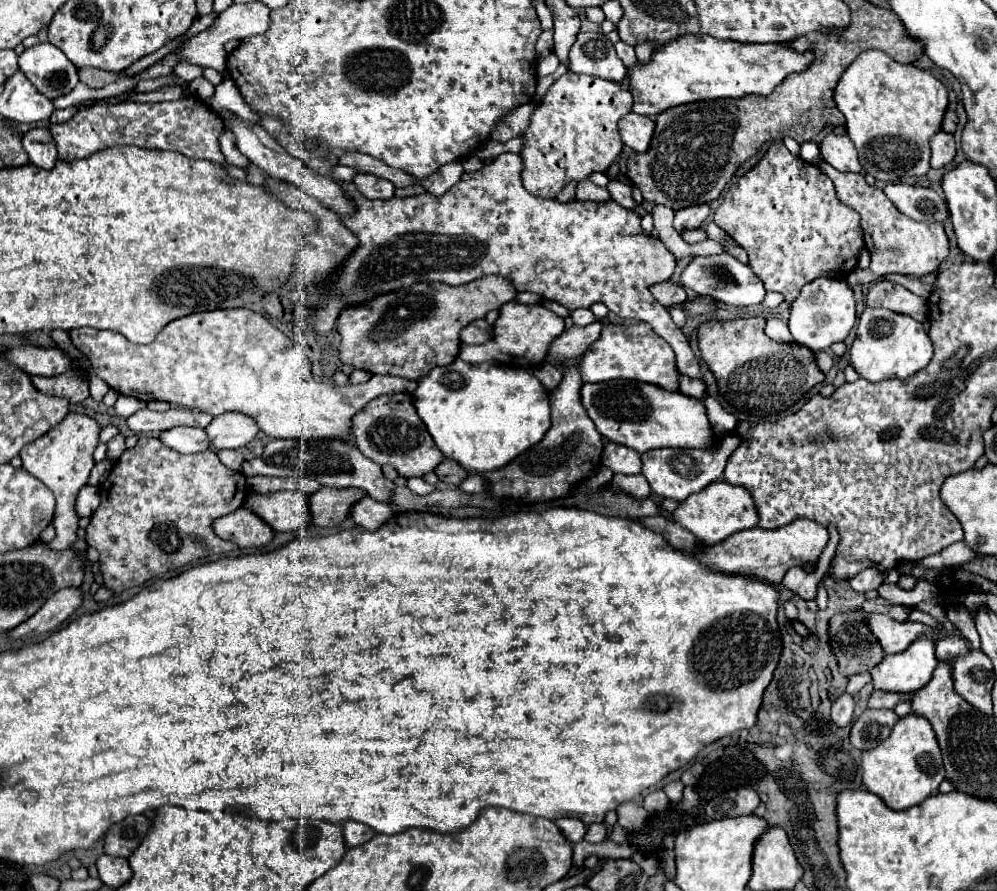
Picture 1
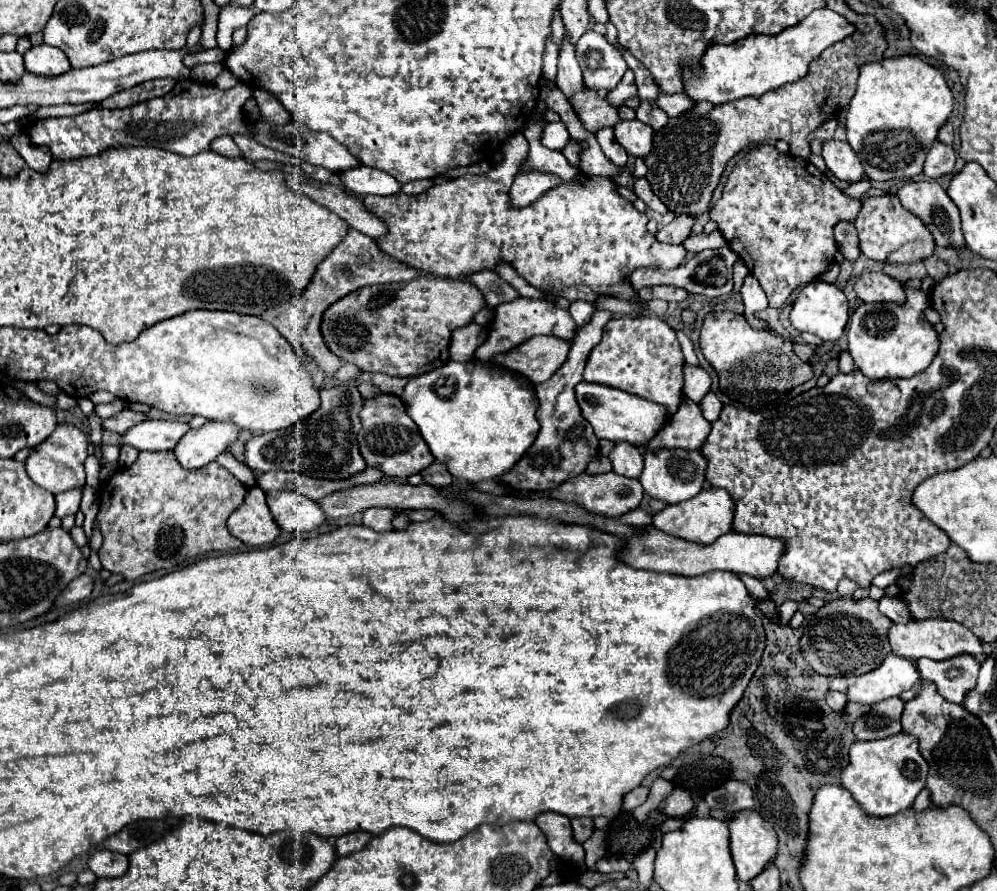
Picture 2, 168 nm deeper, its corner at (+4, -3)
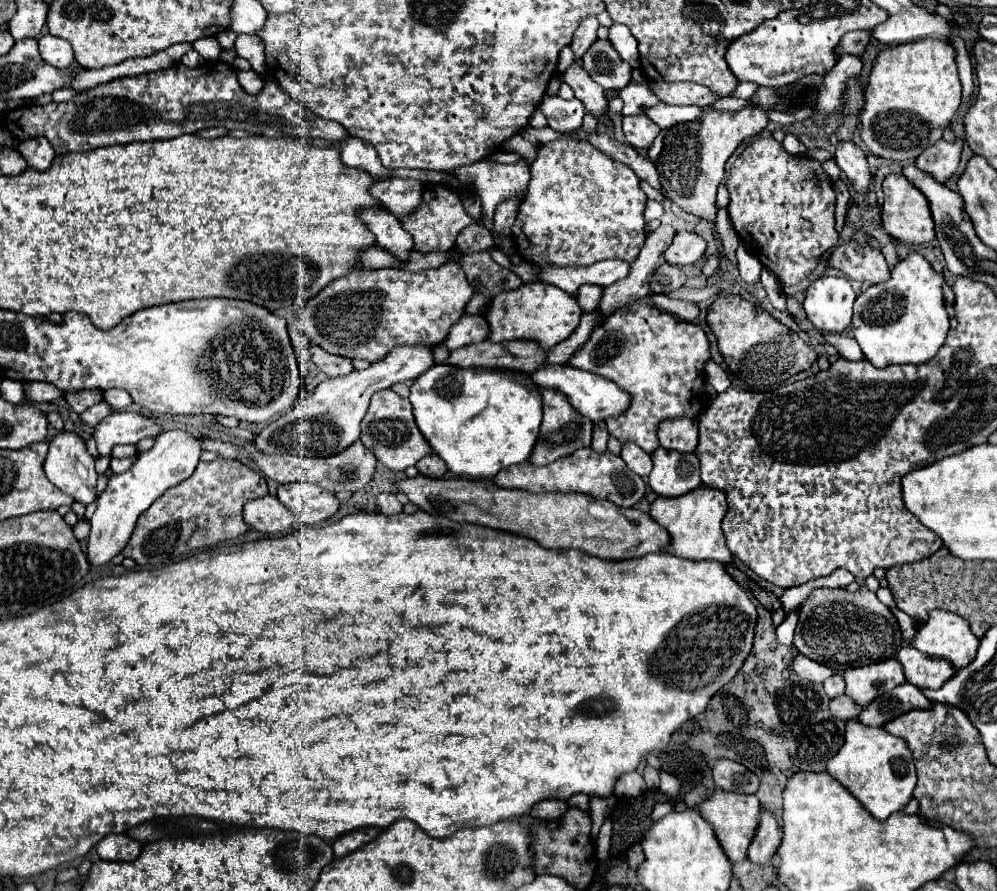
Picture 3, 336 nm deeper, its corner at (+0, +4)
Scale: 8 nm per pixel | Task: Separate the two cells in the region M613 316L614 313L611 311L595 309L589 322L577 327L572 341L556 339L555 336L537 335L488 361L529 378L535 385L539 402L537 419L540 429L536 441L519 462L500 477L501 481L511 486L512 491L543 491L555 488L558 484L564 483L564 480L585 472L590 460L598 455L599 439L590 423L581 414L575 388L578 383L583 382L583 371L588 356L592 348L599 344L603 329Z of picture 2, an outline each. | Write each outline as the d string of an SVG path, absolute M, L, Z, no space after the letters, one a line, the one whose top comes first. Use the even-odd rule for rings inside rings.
M595 309L589 322L577 327L576 335L571 341L567 359L550 379L535 384L535 392L539 402L537 419L540 429L536 441L528 448L519 462L509 472L505 472L501 481L511 486L512 491L529 490L543 491L555 488L564 480L571 479L586 471L590 460L599 453L599 439L594 429L581 414L576 400L575 388L583 382L583 371L588 356L594 346L598 345L603 336L603 329L614 316L608 310Z
M537 335L488 362L519 372L534 385L541 384L564 364L569 348L571 341L556 339L555 336Z

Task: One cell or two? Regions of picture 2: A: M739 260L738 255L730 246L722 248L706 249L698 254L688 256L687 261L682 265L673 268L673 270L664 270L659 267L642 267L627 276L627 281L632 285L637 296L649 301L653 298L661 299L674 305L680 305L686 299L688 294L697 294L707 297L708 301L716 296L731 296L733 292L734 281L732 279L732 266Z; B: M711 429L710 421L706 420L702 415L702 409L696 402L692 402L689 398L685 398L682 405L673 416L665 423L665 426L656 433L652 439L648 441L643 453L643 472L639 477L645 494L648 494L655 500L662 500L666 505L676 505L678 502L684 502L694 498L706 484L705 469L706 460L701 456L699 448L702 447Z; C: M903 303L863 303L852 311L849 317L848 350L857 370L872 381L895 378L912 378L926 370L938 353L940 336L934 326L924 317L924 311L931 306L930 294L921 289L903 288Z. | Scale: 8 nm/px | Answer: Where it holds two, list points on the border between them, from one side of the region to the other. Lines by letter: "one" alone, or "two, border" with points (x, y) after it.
A: two, border (637, 291), (645, 286), (669, 284), (681, 287), (688, 293)
B: two, border (643, 450), (680, 448), (698, 451)
C: one

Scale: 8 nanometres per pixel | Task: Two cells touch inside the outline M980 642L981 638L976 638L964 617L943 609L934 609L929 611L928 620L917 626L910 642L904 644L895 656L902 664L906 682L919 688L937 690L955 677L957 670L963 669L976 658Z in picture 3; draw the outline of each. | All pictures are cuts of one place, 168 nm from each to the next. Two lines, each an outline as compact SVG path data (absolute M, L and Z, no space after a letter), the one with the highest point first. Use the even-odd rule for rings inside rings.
M934 609L929 611L928 620L917 626L916 632L907 645L929 656L948 660L955 669L959 670L976 658L980 642L981 638L976 638L964 617L950 611L943 611L943 609Z
M904 644L895 656L902 664L906 682L919 688L941 689L942 685L957 673L957 669L950 661L929 656L907 644Z

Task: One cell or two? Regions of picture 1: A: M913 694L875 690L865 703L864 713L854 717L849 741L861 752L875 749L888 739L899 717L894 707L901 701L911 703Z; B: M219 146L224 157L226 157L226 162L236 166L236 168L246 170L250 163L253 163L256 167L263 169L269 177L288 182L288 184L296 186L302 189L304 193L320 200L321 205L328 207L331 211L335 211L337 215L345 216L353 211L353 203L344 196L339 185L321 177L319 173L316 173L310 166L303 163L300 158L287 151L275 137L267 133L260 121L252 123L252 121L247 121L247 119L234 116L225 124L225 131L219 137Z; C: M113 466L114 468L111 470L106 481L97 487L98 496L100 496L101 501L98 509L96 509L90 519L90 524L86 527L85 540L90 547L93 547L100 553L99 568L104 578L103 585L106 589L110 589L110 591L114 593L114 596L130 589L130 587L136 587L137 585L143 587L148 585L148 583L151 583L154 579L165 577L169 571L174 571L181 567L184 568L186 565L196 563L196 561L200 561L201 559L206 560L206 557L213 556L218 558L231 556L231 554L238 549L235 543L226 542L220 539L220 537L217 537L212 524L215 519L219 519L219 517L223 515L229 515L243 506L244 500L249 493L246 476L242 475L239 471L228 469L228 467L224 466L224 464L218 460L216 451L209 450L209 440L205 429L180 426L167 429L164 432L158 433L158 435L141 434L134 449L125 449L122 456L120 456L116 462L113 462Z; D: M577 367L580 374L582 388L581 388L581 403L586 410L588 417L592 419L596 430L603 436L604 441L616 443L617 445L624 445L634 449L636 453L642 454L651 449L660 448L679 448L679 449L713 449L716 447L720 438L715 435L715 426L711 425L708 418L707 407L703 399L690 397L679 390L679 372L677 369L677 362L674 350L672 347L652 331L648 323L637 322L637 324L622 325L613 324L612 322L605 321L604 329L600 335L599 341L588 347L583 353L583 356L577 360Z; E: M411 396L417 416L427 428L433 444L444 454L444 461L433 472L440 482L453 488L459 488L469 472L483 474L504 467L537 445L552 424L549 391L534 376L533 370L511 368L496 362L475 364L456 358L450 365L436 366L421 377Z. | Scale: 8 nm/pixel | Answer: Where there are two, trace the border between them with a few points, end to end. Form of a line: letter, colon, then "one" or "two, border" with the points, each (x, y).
A: two, border (865, 707), (876, 709), (890, 708), (892, 710)
B: two, border (225, 129), (227, 128), (234, 135), (237, 148), (250, 162)
C: two, border (158, 435), (165, 444), (177, 452), (193, 453), (208, 450)
D: two, border (583, 384), (620, 378), (651, 382), (669, 391), (679, 390)
E: two, border (444, 458), (455, 460), (468, 472)

